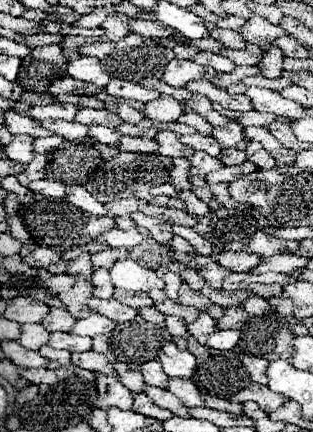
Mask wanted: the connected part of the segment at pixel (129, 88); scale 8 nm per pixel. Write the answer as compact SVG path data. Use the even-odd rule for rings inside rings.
M111 80L105 90L117 98L125 98L125 100L139 100L139 102L149 102L149 100L157 100L161 96L161 92L145 88L137 82L129 82L129 80Z

